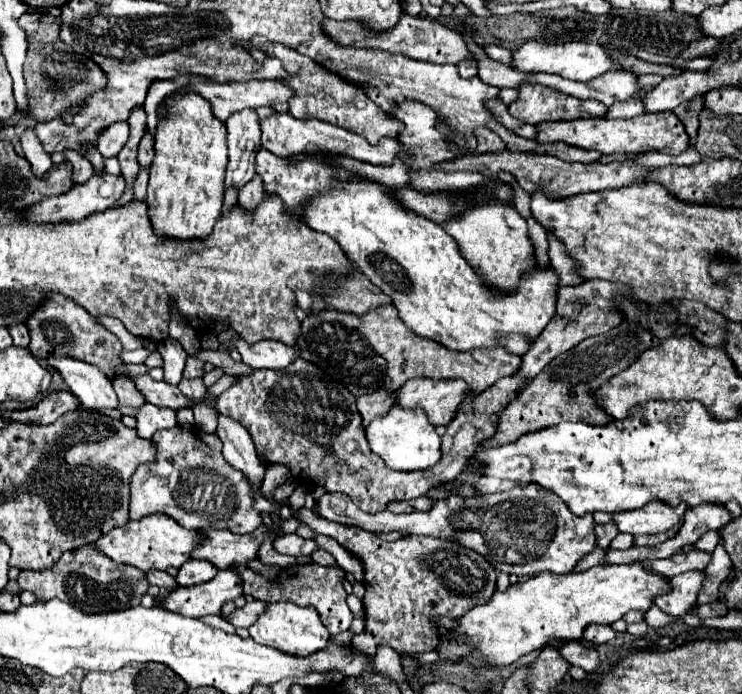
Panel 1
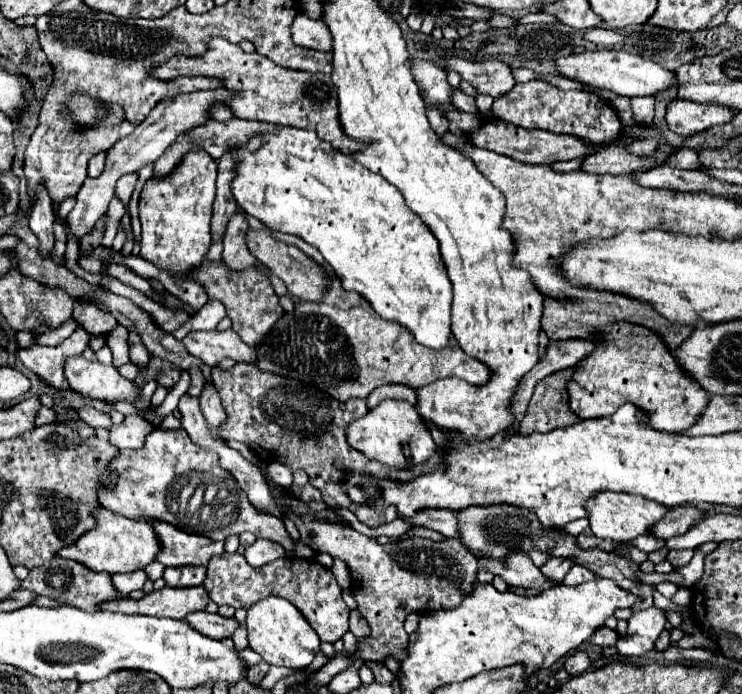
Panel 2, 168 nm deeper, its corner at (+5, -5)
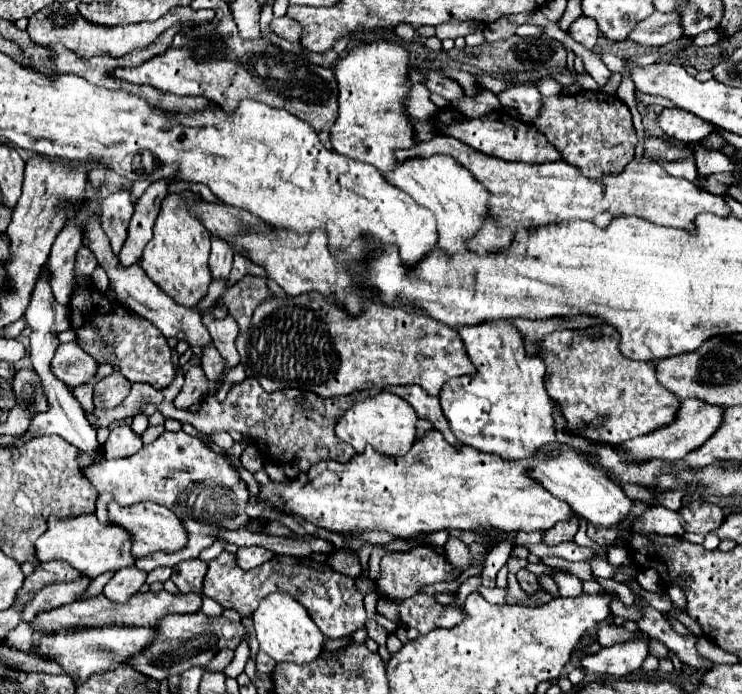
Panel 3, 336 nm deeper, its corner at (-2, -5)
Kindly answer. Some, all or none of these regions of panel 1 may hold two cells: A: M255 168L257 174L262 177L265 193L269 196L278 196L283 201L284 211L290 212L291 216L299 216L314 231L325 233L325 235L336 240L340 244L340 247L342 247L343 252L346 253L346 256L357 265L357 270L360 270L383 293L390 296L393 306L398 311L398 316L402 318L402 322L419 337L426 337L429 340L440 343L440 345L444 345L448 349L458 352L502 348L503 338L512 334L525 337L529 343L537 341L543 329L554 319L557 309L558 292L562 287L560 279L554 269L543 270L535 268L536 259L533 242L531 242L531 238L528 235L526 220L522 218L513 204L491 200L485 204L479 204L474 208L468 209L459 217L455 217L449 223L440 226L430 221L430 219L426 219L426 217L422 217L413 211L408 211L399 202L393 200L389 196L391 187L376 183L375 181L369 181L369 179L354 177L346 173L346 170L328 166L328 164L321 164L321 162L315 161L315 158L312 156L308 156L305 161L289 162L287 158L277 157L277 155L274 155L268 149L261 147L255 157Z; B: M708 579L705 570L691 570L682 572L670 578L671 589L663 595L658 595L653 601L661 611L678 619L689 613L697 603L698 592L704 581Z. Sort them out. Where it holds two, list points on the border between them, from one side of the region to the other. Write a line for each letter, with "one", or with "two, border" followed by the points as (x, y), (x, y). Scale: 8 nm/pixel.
A: two, border (443, 226), (455, 240), (461, 255), (494, 288), (512, 289), (523, 272), (534, 268)
B: one

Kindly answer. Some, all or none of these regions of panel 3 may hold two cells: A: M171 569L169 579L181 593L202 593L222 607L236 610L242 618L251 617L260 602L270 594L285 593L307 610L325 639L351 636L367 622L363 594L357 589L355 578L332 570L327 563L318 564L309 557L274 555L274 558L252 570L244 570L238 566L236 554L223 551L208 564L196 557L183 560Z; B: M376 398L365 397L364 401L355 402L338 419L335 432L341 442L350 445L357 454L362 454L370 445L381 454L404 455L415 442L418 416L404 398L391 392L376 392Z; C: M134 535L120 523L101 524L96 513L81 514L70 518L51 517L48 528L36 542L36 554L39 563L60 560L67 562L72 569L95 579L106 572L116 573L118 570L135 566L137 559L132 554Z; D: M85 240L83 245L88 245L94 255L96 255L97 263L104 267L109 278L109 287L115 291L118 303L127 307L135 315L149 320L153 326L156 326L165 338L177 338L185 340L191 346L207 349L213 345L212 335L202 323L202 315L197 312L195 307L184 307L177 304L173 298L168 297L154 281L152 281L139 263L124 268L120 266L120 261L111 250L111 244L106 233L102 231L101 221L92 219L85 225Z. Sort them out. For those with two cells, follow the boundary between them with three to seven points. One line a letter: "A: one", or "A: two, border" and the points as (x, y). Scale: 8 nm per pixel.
A: two, border (208, 564), (202, 581), (201, 592)
B: one
C: one
D: one

